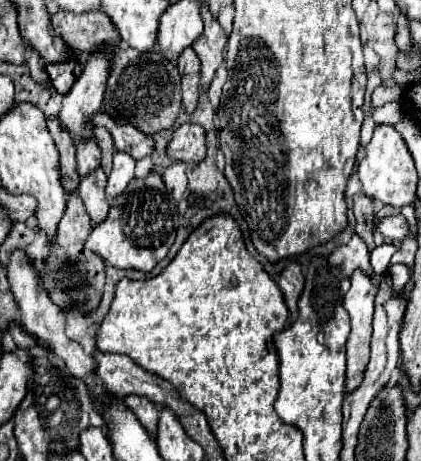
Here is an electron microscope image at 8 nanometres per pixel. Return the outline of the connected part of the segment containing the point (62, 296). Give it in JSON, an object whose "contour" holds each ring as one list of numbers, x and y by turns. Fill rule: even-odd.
{"contour":[[77,192,67,194,67,210,57,226,57,238,49,250,47,256,47,274,43,276,45,288,51,294,51,300,55,300,61,308,75,308,83,314,89,314,99,306,103,284,105,284,105,264,103,260,91,252,85,250,85,238,91,232,91,218,85,212,85,206],[87,286,101,286,101,288,87,288]]}

